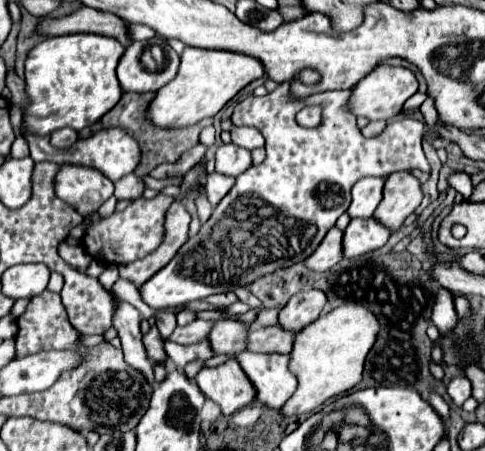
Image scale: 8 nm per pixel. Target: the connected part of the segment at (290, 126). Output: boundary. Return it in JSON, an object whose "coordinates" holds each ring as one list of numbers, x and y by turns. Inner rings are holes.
{"coordinates":[[282,82,266,96,248,96,240,104,236,104,232,112,232,124,252,126,262,132,262,136,266,138,266,160,260,166,252,166,244,174,240,174,232,190,214,208,210,220,202,224,200,232,194,238,186,240,178,254,164,268,160,268,148,282,142,284,140,296,150,308,174,308,192,300,202,300,212,294,230,292,236,286,250,284,280,268,304,262,318,248,318,244,322,242,326,232,336,224,336,220,348,210,350,188,360,178,388,178,396,170,412,168,430,172,430,166,422,150,424,122,412,118,396,120,390,122,380,136,364,138,356,126,356,118,352,118,352,114,344,110,344,102,348,102,350,90,330,90,310,96,306,102,290,102,288,88,290,82],[306,106,322,108,322,122,314,128,304,128,296,122,296,112,300,112]]}

